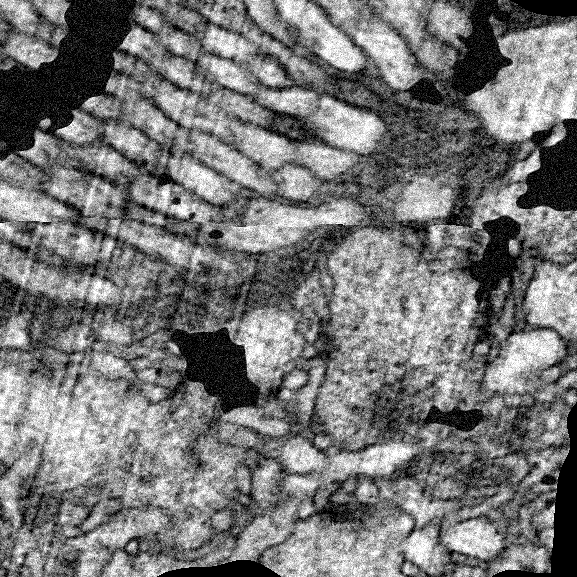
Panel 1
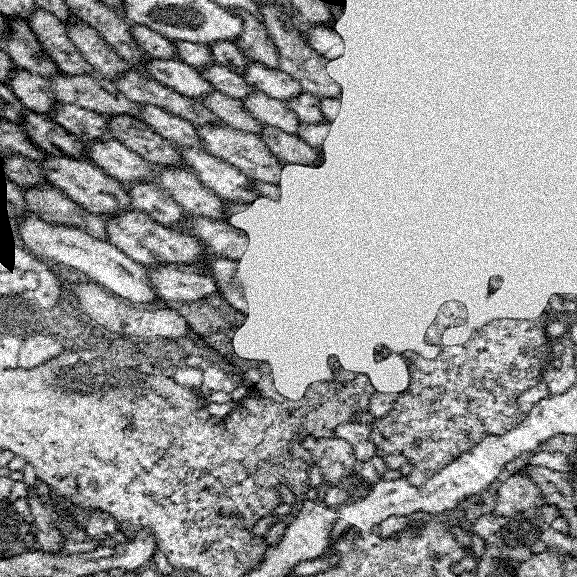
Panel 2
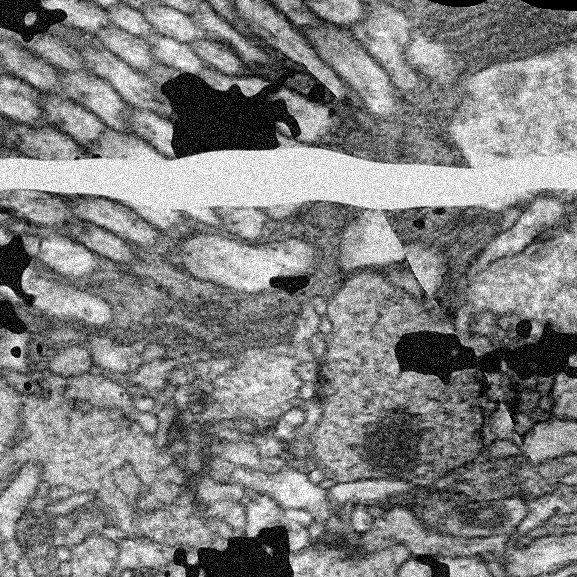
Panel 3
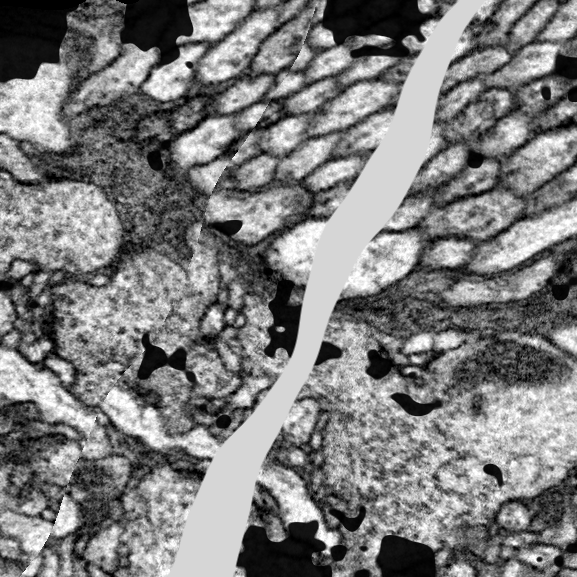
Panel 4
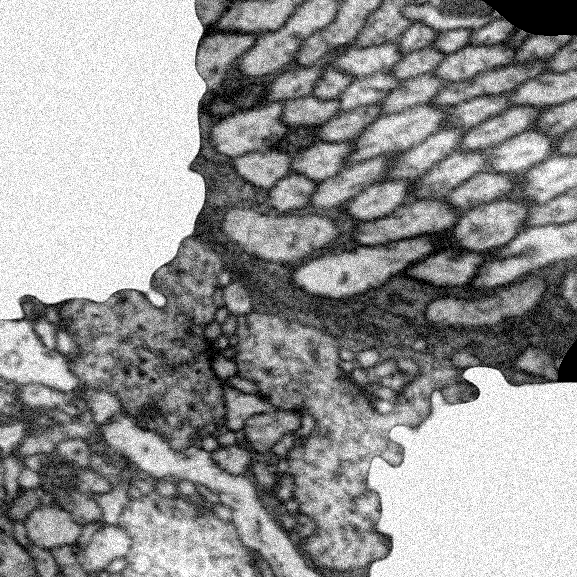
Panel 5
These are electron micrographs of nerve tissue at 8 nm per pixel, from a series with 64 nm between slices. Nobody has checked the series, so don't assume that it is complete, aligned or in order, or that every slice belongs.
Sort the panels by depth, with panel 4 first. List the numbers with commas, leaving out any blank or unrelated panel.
4, 2, 5, 1, 3

